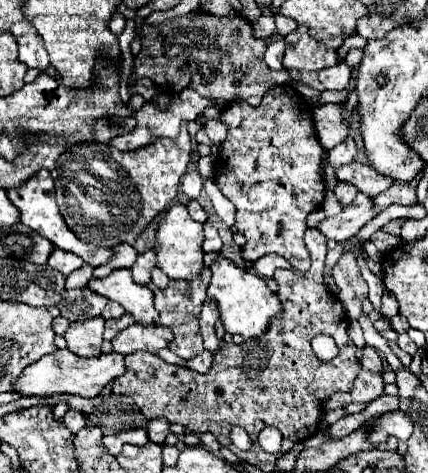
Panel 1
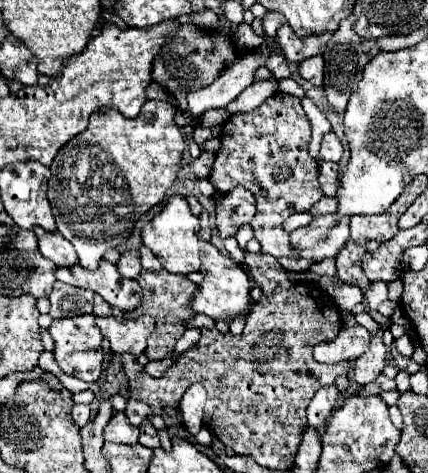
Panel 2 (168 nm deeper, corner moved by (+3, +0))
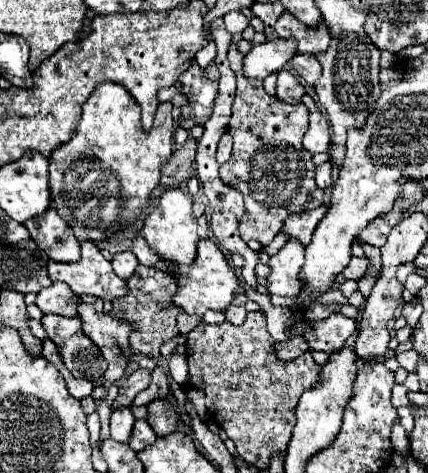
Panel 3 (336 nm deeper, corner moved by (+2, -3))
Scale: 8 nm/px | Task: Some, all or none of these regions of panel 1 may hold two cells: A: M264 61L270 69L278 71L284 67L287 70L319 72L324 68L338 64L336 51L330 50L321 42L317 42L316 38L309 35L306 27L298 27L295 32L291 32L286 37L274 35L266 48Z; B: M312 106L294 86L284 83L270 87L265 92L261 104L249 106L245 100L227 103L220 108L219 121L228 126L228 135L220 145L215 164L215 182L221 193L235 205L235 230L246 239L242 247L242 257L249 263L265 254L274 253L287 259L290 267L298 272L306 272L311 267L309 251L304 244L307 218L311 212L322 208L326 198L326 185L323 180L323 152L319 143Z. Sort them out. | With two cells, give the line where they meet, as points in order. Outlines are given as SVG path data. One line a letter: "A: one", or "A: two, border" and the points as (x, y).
A: two, border (285, 37), (285, 48), (281, 61), (284, 66)
B: one

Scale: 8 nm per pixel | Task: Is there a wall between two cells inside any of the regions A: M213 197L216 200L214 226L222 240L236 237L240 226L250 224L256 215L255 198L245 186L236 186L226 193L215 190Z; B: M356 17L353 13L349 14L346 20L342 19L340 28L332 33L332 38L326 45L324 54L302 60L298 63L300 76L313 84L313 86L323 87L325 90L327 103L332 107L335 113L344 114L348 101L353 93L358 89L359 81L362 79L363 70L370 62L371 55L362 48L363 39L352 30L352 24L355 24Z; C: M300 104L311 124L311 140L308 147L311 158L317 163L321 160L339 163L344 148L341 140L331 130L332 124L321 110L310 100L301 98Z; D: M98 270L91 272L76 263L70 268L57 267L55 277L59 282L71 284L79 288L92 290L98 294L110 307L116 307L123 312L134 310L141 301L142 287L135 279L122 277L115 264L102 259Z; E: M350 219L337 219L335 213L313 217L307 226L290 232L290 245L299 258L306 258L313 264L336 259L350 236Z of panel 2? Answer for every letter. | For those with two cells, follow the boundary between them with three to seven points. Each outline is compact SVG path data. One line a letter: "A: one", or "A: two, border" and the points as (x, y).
A: one
B: two, border (321, 54), (323, 58), (323, 86)
C: two, border (331, 131), (328, 131), (321, 138), (321, 145), (318, 151), (321, 159)
D: one
E: one

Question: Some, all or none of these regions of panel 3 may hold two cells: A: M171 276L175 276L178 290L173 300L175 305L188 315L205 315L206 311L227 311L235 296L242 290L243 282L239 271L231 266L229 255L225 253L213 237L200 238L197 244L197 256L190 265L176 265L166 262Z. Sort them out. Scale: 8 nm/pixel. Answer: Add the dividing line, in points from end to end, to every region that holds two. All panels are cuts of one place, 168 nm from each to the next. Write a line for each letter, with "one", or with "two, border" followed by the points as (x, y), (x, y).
A: one

